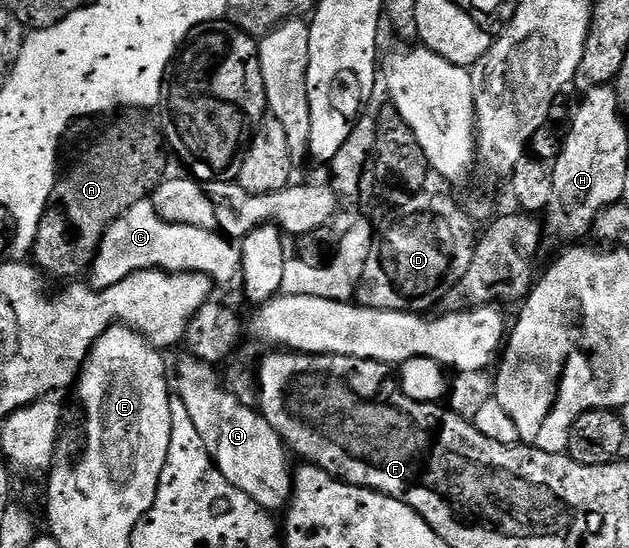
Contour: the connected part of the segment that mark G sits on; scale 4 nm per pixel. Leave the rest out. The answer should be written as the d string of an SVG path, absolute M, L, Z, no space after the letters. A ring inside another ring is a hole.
M190 352L183 354L177 362L177 374L175 370L175 394L176 397L183 400L183 405L187 407L187 413L191 416L196 430L199 431L199 436L203 436L203 444L209 455L212 456L214 464L219 468L219 472L223 472L223 476L227 476L227 480L231 484L235 484L235 488L239 488L239 492L251 496L251 500L255 500L255 504L259 504L264 510L284 511L293 496L291 466L289 470L291 454L285 443L281 441L275 428L271 428L271 424L267 424L260 409L243 404L227 389L222 375L218 371L216 374L213 371L216 369L210 363L204 362Z

